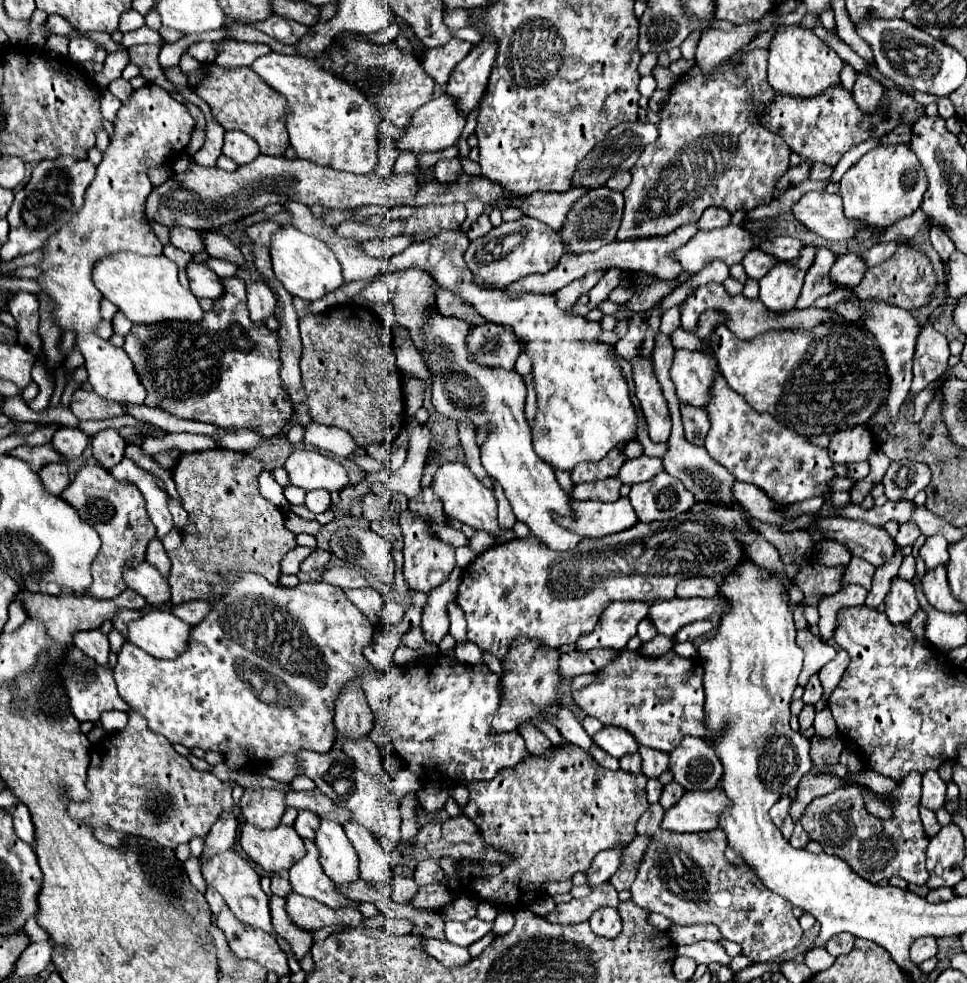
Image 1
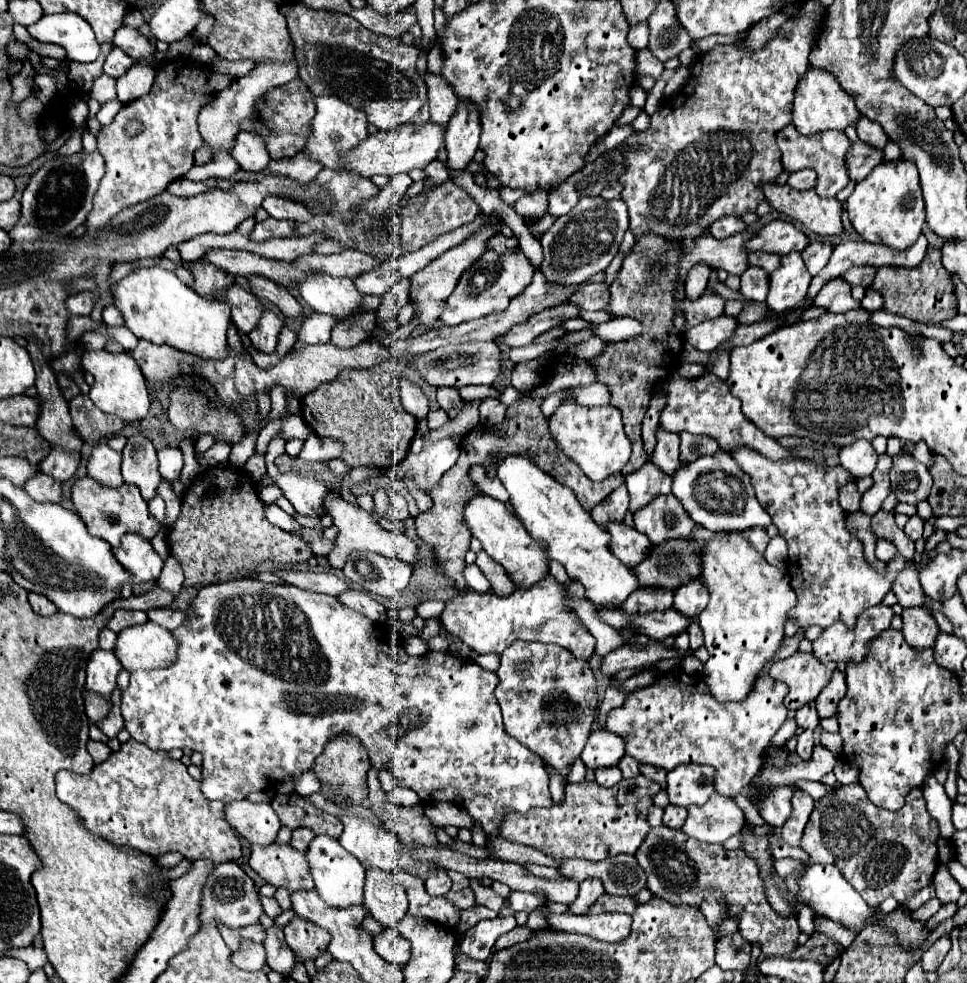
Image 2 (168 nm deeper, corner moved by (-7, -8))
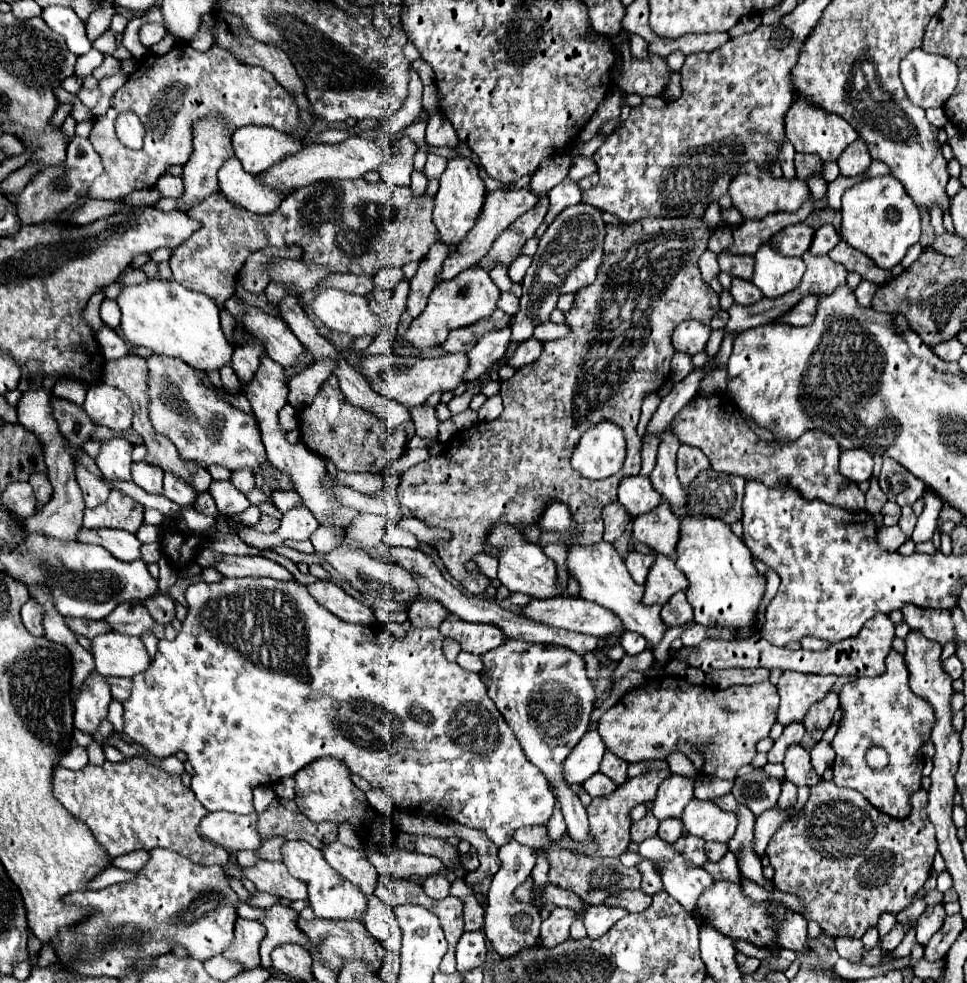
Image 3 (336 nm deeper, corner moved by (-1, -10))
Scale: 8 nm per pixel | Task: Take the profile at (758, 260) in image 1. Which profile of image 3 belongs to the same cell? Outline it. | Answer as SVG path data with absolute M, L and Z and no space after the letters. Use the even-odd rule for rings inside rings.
M733 278L729 292L731 292L733 300L743 306L751 306L763 298L761 290L757 290L757 286L753 286L753 282L741 280L741 278Z

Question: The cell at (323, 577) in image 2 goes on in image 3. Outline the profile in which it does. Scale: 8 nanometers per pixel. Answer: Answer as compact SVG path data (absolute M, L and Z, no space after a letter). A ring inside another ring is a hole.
M223 556L223 560L213 562L213 568L229 578L241 576L269 576L277 580L293 580L293 574L281 564L263 556Z

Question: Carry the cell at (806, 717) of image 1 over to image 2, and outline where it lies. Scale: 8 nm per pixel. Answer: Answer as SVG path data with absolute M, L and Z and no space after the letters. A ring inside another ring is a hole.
M803 730L801 734L799 734L799 742L797 742L797 754L801 756L801 758L809 758L811 756L811 750L813 750L813 744L815 744L815 740L813 740L813 730Z

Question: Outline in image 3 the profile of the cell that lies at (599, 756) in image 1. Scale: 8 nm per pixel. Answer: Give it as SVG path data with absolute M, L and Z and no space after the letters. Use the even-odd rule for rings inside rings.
M597 772L583 782L583 788L591 798L599 798L599 796L609 796L615 790L615 784L605 774Z

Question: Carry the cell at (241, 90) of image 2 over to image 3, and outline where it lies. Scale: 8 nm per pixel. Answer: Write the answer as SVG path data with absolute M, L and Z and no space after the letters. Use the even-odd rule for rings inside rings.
M211 116L209 120L201 120L197 126L195 126L195 150L189 158L189 162L183 166L183 196L179 198L179 204L177 204L177 210L181 212L187 212L191 208L193 202L199 202L199 200L205 200L207 196L215 194L219 190L219 182L217 182L217 170L223 166L223 162L233 156L233 148L231 148L231 134L225 130L225 126L221 124L221 120L217 116Z

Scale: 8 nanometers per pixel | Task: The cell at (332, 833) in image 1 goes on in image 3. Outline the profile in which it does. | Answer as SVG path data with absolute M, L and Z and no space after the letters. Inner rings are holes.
M289 840L283 846L283 864L287 866L289 874L297 880L303 880L309 888L309 906L317 918L327 920L361 920L367 910L367 898L361 894L357 886L341 878L323 858L321 850L313 848L303 840Z

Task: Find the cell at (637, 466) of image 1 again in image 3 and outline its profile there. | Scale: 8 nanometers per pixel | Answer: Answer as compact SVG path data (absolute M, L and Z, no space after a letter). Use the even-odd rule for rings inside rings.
M643 476L623 478L617 500L629 510L629 514L633 518L637 518L661 504L661 496L657 494L657 490L653 490L649 478L643 478Z

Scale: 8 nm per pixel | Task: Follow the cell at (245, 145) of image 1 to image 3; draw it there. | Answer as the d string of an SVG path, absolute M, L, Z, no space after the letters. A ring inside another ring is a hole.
M243 126L231 138L233 152L249 174L259 174L303 148L303 142L269 126Z

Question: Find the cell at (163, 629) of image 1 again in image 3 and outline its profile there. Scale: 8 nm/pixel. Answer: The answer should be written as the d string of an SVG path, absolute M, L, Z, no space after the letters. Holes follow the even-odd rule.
M107 632L91 640L95 670L103 676L133 678L149 668L151 660L141 638Z

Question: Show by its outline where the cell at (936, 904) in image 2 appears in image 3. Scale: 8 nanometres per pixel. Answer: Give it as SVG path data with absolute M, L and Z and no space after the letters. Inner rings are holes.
M897 924L897 926L887 934L887 936L883 936L883 938L881 938L881 942L879 942L879 944L881 944L881 950L889 950L889 952L893 952L893 950L899 946L901 938L905 936L905 932L907 932L907 930L905 930L905 926Z

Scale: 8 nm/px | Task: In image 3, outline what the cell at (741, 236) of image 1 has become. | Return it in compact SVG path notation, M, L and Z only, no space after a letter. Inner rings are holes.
M801 222L801 224L793 224L793 226L783 228L769 242L773 242L773 246L785 256L803 256L803 252L809 250L809 246L811 246L813 232L815 230L811 224Z

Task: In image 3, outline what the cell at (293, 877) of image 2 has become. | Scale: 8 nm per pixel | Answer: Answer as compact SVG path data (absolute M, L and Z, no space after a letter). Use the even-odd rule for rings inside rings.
M259 860L255 866L245 868L243 876L249 878L257 890L285 900L307 900L305 882L293 878L283 862Z

